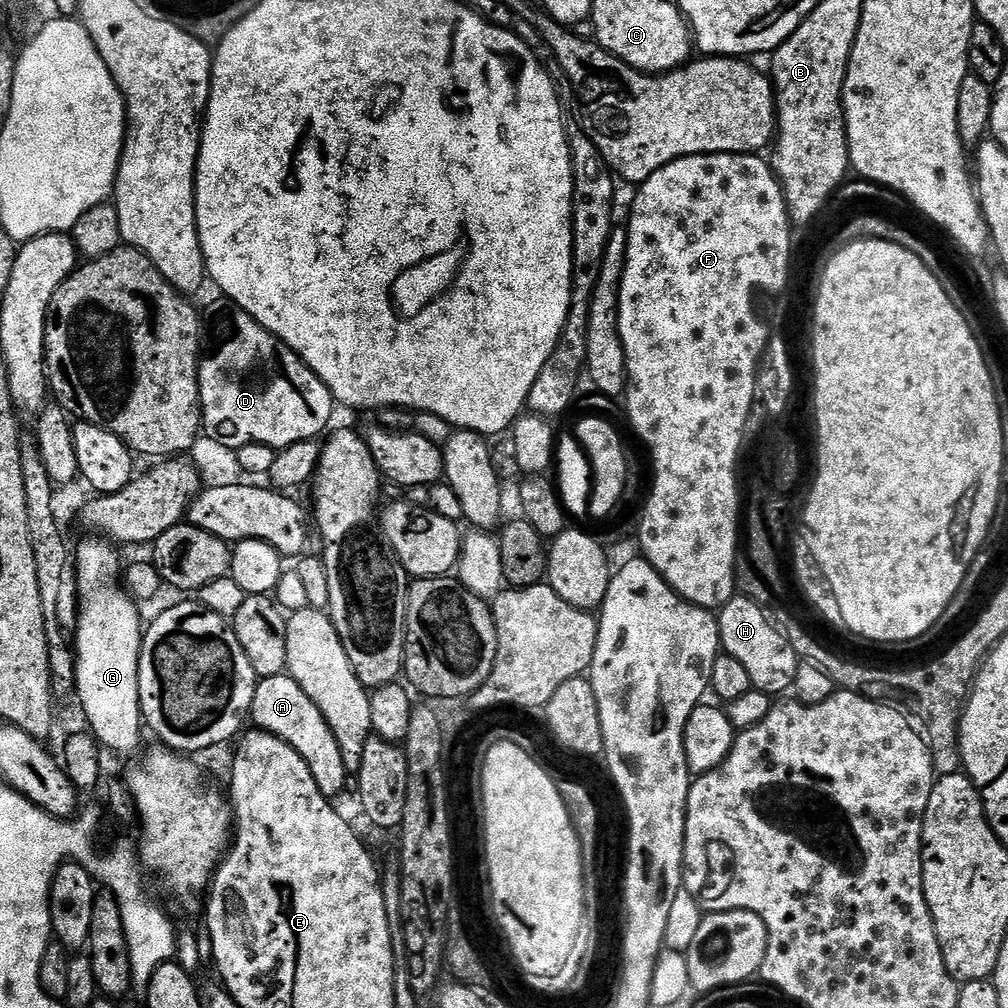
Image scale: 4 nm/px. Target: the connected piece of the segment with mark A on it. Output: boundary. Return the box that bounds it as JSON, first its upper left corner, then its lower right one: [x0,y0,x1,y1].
[250,674,350,798]

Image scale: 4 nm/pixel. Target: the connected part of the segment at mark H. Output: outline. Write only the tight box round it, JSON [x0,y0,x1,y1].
[718,594,801,698]

